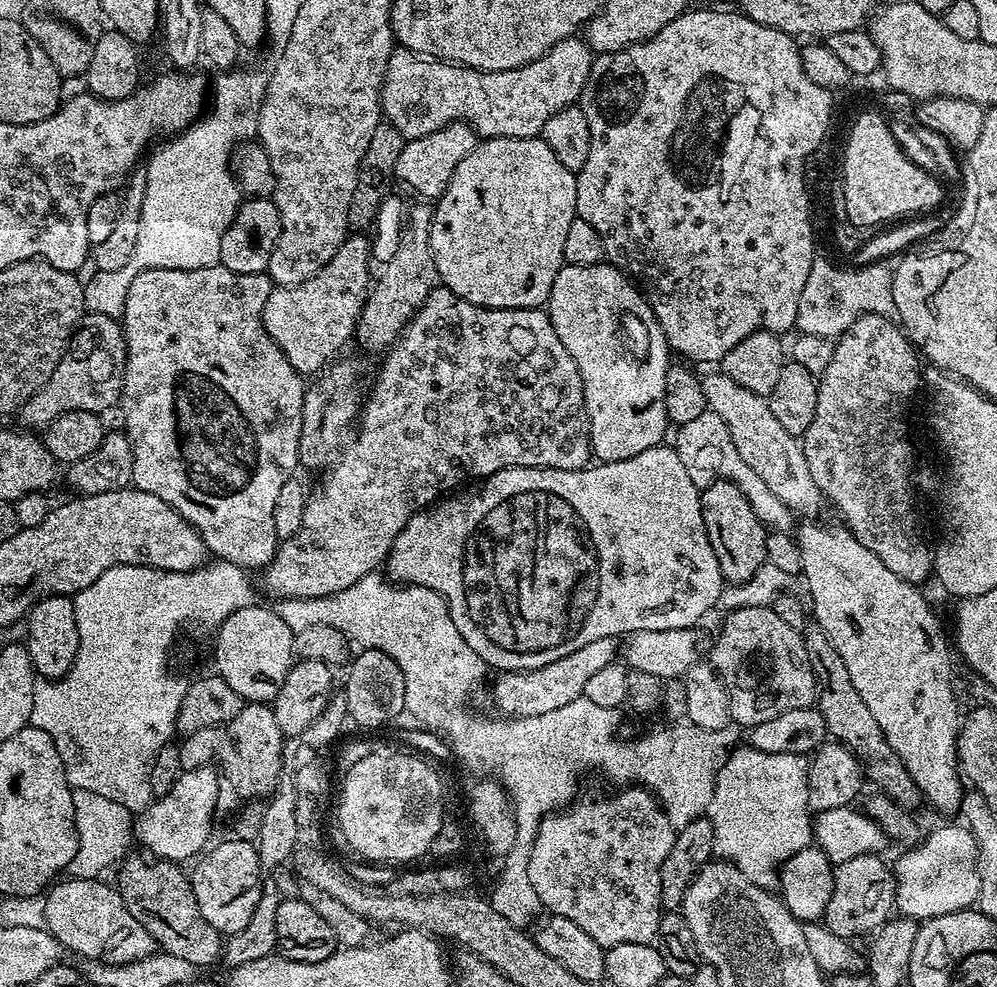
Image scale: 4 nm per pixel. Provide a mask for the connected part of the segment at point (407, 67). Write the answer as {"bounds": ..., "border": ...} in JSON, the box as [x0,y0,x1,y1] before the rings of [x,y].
{"bounds":[380,38,593,141],"border":[[[583,38],[558,42],[546,54],[542,54],[542,58],[521,68],[501,72],[483,72],[463,68],[460,64],[449,64],[447,60],[421,58],[409,48],[397,47],[390,54],[390,62],[386,66],[384,85],[380,91],[380,110],[383,119],[392,124],[394,130],[401,132],[405,141],[434,134],[454,120],[463,120],[480,138],[539,137],[549,118],[554,118],[558,110],[571,108],[579,101],[586,78],[590,78],[593,59],[593,50]]]}

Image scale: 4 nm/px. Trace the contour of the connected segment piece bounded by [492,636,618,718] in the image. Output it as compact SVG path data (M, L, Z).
M615 637L598 638L597 641L588 642L579 650L574 650L566 657L556 662L547 663L546 666L535 668L528 672L505 672L496 679L492 698L497 708L507 717L514 716L537 716L546 714L551 710L558 710L567 703L576 701L584 694L587 679L595 675L596 671L613 663L618 656L618 644Z

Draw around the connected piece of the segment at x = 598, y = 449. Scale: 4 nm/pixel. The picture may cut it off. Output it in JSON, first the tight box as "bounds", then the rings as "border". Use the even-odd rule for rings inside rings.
{"bounds":[546,262,670,464],"border":[[[601,262],[594,266],[565,264],[558,270],[558,278],[554,278],[546,311],[554,330],[563,334],[566,351],[570,353],[570,358],[574,358],[574,366],[578,366],[578,374],[582,374],[582,390],[590,426],[593,457],[606,464],[622,462],[626,458],[634,458],[634,454],[642,454],[642,450],[657,447],[663,441],[660,439],[663,438],[664,431],[670,428],[664,401],[666,374],[670,364],[669,361],[664,361],[663,354],[656,346],[652,346],[643,359],[633,358],[626,354],[621,339],[621,320],[627,314],[636,315],[647,321],[648,332],[652,338],[660,338],[664,335],[662,326],[653,318],[652,308],[645,300],[643,291],[633,283],[628,273],[611,262]]]}

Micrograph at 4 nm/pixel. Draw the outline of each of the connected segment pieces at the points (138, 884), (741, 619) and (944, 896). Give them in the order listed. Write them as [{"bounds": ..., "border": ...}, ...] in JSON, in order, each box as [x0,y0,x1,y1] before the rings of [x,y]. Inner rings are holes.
[{"bounds":[118,855,222,966],"border":[[[125,855],[119,865],[120,884],[118,891],[126,910],[150,930],[159,951],[186,958],[186,962],[197,966],[212,964],[221,959],[222,934],[202,918],[198,902],[194,898],[192,881],[187,871],[183,872],[179,863],[147,855]]]},{"bounds":[709,606,816,730],"border":[[[770,606],[746,607],[727,613],[712,644],[709,663],[717,673],[729,700],[731,721],[746,730],[758,722],[767,722],[786,710],[813,707],[816,698],[816,679],[810,670],[810,658],[806,658],[803,635],[797,629],[786,626]]]},{"bounds":[894,822,980,922],"border":[[[944,822],[941,828],[934,829],[917,848],[912,848],[897,858],[894,875],[894,908],[899,915],[923,922],[933,916],[971,909],[980,889],[974,834],[963,823]]]}]

